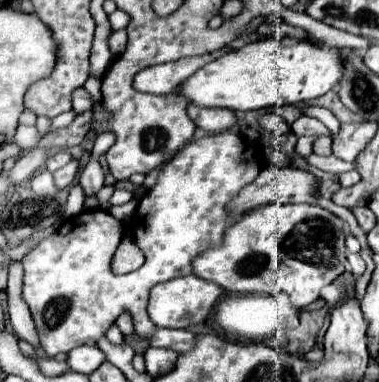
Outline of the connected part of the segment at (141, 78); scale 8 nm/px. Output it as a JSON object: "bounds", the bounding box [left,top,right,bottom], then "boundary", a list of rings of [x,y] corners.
{"bounds":[133,50,223,94],"boundary":[[[219,50],[219,52],[211,52],[211,54],[203,54],[203,56],[193,56],[193,58],[177,60],[177,62],[149,66],[149,68],[145,68],[145,70],[135,74],[133,88],[139,90],[139,92],[149,92],[149,94],[171,94],[195,70],[199,70],[207,62],[219,58],[221,54],[223,52]]]}

